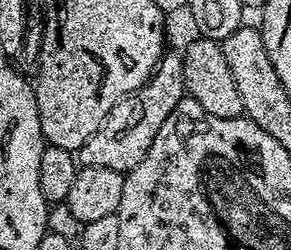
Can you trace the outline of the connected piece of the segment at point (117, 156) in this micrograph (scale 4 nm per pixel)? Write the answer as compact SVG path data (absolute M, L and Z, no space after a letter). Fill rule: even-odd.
M164 52L159 66L147 83L136 93L129 94L113 107L107 116L107 122L77 151L80 166L109 167L113 171L127 174L141 159L145 159L145 151L153 147L153 139L157 139L157 131L161 131L161 123L169 119L173 107L183 100L183 58L178 52Z

